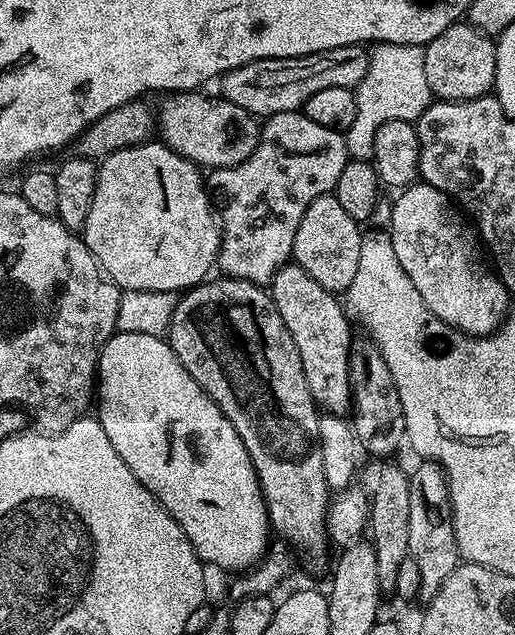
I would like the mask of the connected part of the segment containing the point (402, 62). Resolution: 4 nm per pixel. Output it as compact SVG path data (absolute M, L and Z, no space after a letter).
M391 42L377 43L370 50L368 76L364 76L364 80L360 80L360 84L354 90L354 95L358 111L356 112L356 120L352 120L352 124L344 132L346 153L354 160L370 160L374 156L376 128L380 128L380 124L388 124L388 120L414 122L430 107L432 95L428 88L428 75L424 73L423 47L392 44Z

